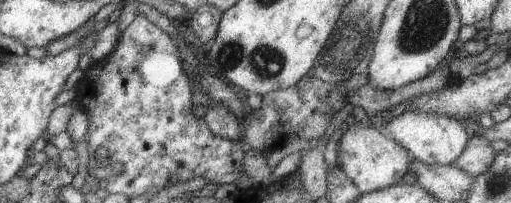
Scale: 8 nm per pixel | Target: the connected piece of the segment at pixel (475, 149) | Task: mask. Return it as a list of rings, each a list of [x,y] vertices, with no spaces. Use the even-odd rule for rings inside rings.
[[[473,136],[466,139],[464,148],[451,164],[474,178],[489,167],[494,157],[495,151],[489,142],[481,136]]]

